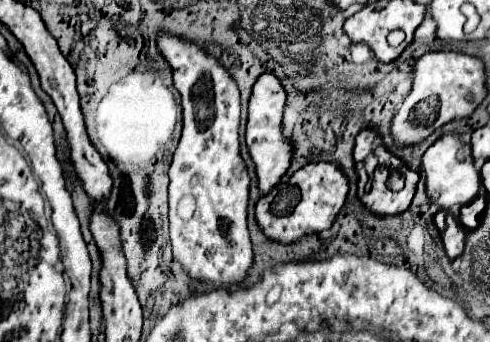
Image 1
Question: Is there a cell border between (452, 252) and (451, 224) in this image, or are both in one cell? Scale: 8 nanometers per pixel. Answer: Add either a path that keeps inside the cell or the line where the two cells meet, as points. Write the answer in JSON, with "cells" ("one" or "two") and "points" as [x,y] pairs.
{"cells":"one","points":[[447,238]]}

